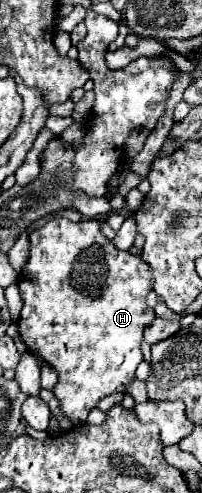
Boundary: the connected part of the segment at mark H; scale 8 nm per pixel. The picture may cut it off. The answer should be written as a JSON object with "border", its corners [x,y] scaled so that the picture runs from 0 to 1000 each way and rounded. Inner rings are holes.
{"border":[[[267,440],[257,448],[238,448],[218,460],[198,460],[188,469],[168,469],[149,477],[149,525],[139,525],[129,542],[109,546],[109,554],[89,558],[89,586],[99,586],[99,602],[119,611],[109,639],[99,639],[99,651],[89,651],[99,684],[109,684],[119,700],[139,704],[149,716],[198,720],[287,757],[287,781],[267,785],[267,801],[297,809],[307,834],[356,854],[416,858],[436,838],[475,826],[485,809],[564,801],[564,797],[624,797],[624,781],[673,769],[663,753],[673,753],[683,736],[703,732],[693,696],[713,688],[703,684],[713,680],[713,663],[762,651],[762,627],[723,623],[723,598],[752,590],[752,558],[743,558],[743,538],[723,529],[703,529],[703,521],[673,521],[673,517],[653,517],[634,509],[594,509],[584,501],[564,501],[564,493],[505,477],[485,444],[426,444],[426,448],[356,452],[356,448],[317,444],[317,440]]]}

